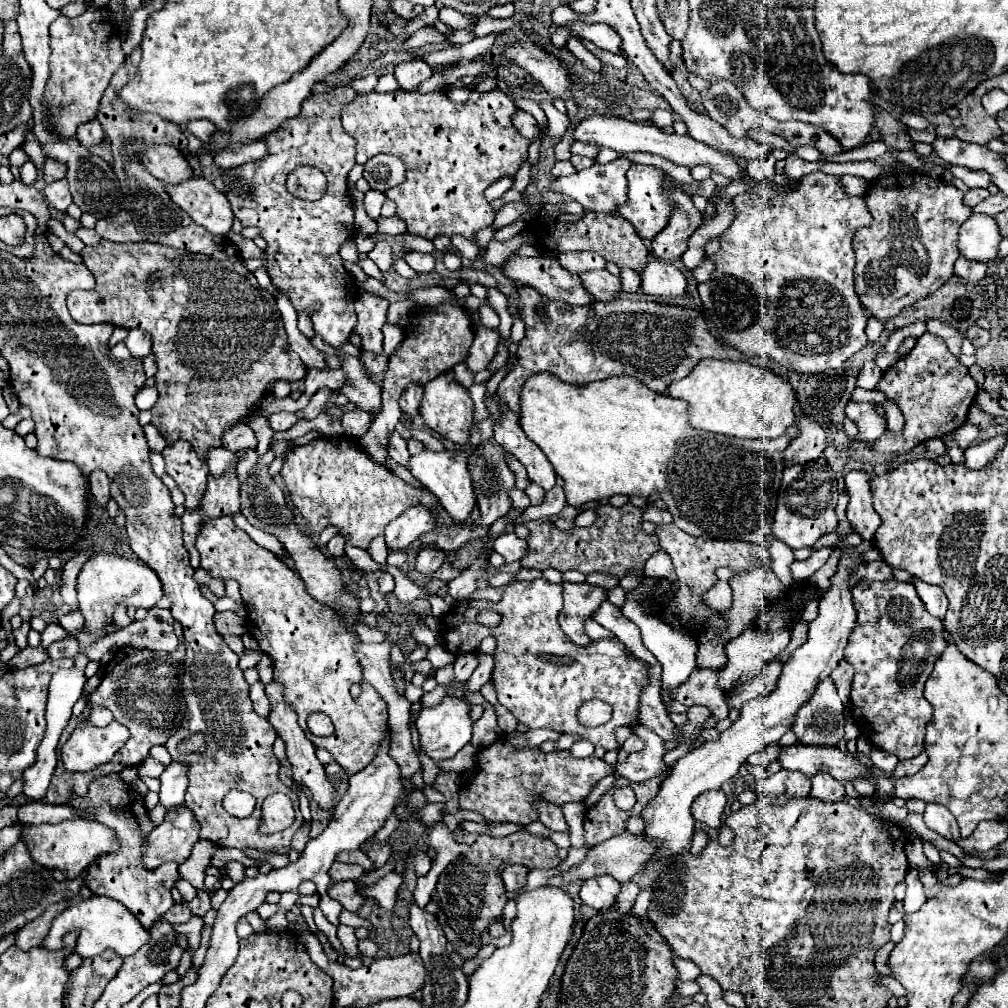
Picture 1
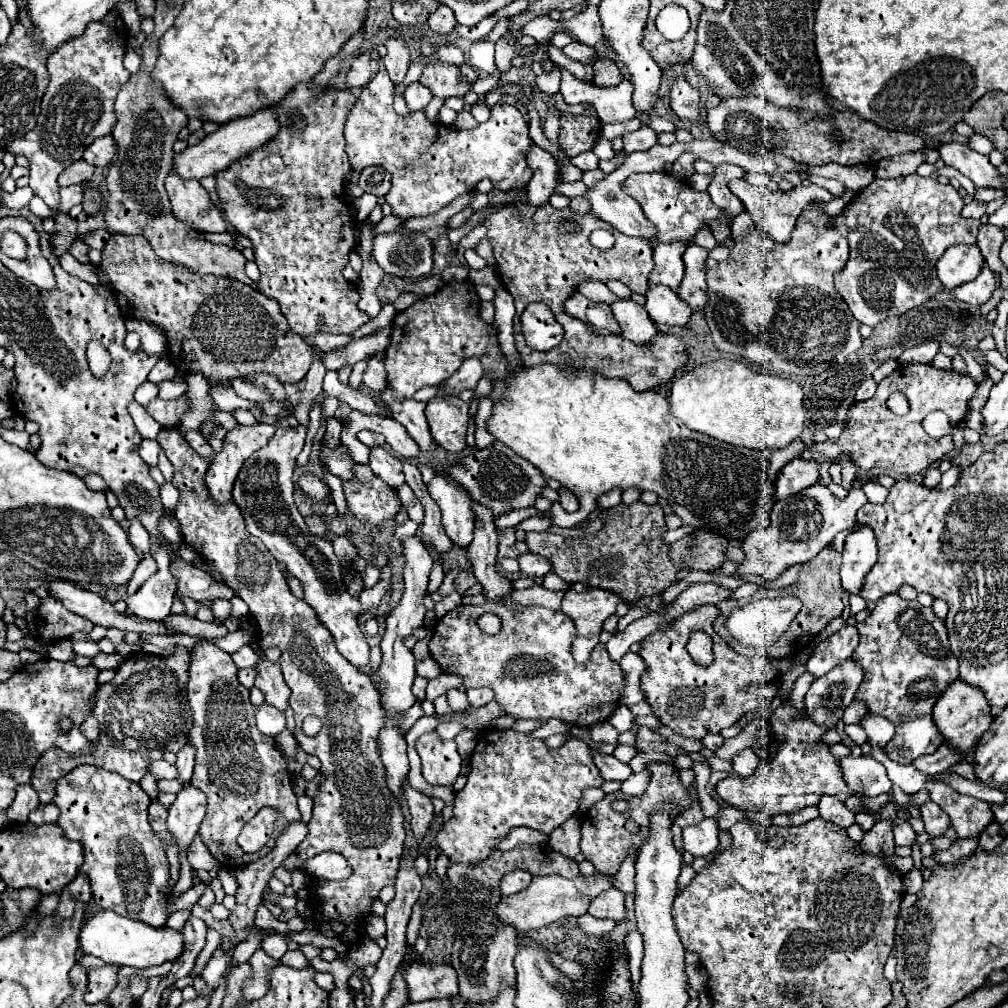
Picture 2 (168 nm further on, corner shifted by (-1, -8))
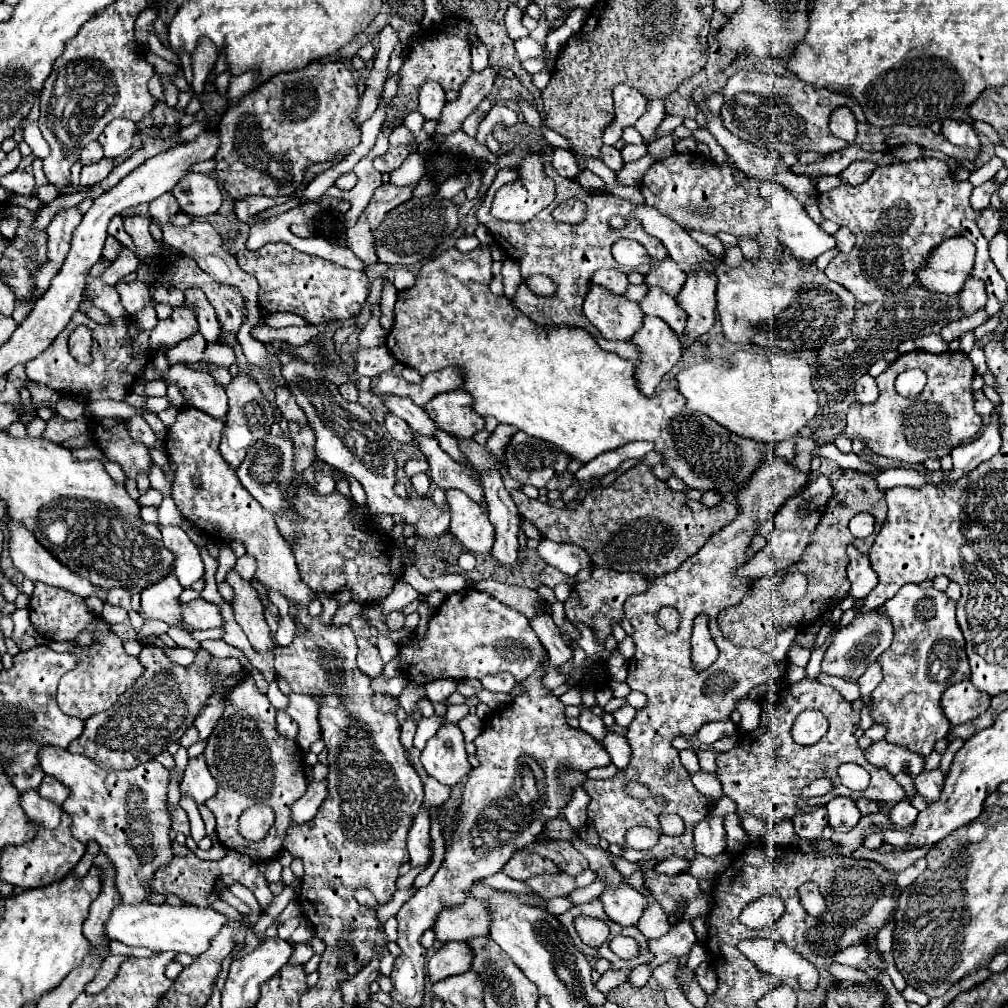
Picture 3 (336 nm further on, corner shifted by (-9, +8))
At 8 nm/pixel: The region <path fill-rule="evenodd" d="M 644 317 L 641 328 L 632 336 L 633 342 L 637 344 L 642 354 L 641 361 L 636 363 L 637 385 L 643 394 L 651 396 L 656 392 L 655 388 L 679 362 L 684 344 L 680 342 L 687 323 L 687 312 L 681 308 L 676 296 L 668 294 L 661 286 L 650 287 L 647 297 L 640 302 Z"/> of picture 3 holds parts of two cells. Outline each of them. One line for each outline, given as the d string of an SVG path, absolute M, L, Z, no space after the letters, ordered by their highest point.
M650 287L647 297L640 302L640 307L644 314L662 318L678 336L683 335L687 323L687 312L681 308L676 296L668 294L665 288Z
M644 314L641 328L632 336L633 342L637 344L642 354L641 361L636 363L637 385L643 394L651 396L656 392L655 388L663 379L665 374L669 373L679 362L682 355L684 344L680 342L680 336L669 327L662 318Z

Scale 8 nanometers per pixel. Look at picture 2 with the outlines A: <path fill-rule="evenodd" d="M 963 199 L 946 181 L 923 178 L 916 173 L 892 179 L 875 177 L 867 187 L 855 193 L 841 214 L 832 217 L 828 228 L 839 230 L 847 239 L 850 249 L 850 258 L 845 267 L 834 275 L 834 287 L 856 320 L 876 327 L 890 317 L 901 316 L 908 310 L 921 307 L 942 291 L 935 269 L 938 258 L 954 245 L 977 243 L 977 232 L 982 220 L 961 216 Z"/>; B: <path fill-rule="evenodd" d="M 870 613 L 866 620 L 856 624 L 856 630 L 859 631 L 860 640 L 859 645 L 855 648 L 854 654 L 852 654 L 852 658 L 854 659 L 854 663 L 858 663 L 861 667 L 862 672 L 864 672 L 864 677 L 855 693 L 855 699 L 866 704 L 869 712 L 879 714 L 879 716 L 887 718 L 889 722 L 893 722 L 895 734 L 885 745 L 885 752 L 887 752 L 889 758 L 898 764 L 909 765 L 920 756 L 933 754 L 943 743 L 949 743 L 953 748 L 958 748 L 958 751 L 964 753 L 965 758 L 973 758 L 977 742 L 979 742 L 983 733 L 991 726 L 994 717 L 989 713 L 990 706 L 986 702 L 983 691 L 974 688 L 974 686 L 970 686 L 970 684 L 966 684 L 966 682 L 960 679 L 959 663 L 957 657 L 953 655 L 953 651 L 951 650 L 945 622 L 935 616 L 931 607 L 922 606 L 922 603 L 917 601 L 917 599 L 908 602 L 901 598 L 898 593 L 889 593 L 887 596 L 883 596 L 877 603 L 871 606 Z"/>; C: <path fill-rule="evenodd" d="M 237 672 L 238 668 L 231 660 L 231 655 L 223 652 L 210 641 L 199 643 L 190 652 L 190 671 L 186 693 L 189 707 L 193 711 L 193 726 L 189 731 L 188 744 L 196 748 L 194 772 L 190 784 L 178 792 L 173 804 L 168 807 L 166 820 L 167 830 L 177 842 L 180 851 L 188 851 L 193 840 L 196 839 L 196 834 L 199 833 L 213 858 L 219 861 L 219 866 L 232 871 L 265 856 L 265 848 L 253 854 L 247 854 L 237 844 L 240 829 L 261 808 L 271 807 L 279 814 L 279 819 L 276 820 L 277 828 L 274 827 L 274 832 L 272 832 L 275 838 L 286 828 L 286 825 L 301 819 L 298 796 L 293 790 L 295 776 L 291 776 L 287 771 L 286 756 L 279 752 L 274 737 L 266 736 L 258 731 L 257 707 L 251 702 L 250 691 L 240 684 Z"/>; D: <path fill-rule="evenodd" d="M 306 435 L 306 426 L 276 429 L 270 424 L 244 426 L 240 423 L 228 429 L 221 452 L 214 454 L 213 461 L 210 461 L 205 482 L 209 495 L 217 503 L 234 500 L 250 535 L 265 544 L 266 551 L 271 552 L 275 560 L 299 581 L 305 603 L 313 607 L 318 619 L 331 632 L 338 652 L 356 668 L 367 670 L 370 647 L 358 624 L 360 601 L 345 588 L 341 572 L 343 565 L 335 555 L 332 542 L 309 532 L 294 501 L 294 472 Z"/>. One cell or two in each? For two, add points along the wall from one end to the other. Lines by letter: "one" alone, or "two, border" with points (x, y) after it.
A: one
B: two, border (959, 679), (955, 679), (936, 699), (931, 710), (932, 720), (946, 742)
C: two, border (190, 783), (197, 787), (206, 798), (205, 815), (198, 827), (198, 832)
D: two, border (276, 429), (267, 442), (255, 450), (240, 466), (232, 485), (232, 498)

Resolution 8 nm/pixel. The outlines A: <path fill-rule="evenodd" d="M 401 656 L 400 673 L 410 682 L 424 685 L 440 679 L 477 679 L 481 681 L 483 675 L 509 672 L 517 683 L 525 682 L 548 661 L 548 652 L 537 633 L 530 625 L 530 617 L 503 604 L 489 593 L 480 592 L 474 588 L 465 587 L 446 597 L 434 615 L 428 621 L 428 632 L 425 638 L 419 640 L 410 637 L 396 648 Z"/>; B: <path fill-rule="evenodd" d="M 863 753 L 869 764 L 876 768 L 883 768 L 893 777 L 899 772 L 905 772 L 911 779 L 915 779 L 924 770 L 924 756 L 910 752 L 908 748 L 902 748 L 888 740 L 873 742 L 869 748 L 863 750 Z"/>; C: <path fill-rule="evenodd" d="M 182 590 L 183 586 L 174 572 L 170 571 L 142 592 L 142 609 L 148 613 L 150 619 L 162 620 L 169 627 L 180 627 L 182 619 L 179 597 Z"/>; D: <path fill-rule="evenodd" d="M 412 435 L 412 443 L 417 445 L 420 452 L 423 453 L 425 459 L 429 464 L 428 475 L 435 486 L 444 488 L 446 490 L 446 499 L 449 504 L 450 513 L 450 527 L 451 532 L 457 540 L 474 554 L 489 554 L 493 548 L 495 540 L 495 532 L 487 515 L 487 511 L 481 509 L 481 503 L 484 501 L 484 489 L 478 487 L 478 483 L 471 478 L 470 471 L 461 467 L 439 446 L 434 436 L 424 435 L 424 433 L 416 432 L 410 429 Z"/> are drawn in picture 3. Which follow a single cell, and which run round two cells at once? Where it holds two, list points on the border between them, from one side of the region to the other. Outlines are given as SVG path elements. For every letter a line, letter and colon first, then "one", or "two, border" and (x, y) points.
A: one
B: one
C: one
D: two, border (446, 491), (449, 487), (462, 489), (479, 504)

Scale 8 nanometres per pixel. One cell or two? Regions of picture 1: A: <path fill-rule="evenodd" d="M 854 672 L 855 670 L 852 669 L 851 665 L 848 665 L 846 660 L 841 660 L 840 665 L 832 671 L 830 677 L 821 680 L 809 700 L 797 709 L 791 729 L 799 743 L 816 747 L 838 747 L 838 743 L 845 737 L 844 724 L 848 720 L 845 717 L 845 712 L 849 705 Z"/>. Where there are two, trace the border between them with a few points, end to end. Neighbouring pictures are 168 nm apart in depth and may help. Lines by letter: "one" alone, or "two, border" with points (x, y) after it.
A: two, border (829, 677), (836, 688), (837, 696), (846, 707)

